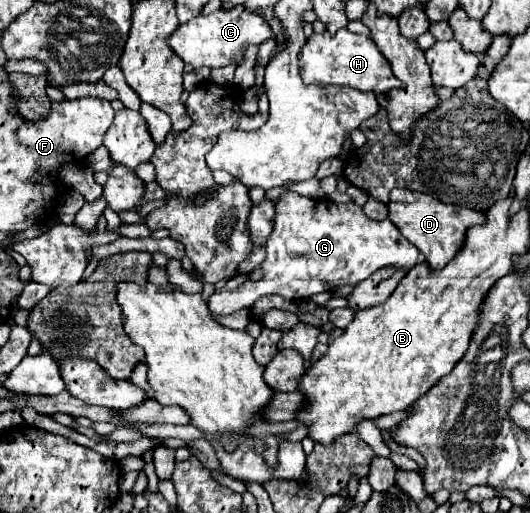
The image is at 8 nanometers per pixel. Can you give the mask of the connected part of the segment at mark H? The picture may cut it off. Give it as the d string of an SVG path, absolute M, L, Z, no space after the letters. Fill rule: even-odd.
M339 30L337 34L313 34L301 50L299 66L305 84L337 84L375 94L385 94L401 86L401 80L393 76L387 58L379 52L375 42L367 36L359 36L349 30Z

